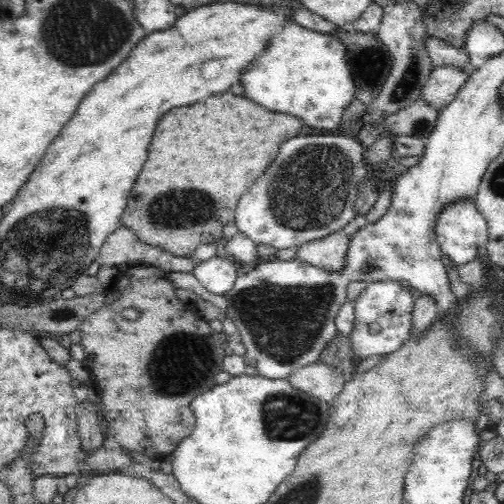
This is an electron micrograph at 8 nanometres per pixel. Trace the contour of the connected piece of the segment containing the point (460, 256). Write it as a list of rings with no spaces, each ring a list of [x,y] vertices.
[[[474,201],[456,202],[442,210],[436,224],[435,236],[441,254],[445,254],[457,268],[478,257],[478,248],[487,245],[488,228]]]

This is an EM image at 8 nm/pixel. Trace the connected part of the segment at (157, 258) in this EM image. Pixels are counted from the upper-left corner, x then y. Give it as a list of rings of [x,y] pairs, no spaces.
[[[124,226],[110,234],[104,245],[100,248],[96,259],[100,264],[108,267],[120,265],[153,265],[166,271],[168,274],[174,272],[192,272],[196,266],[192,260],[183,257],[171,256],[162,247],[151,247],[138,241],[138,238]]]

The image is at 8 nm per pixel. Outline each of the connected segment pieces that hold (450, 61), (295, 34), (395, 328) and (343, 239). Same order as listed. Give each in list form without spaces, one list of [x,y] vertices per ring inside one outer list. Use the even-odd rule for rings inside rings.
[[[428,37],[425,47],[435,67],[454,66],[468,76],[478,68],[478,62],[472,59],[465,49],[456,48],[444,40]]]
[[[290,23],[273,36],[267,46],[268,48],[250,63],[242,76],[246,96],[269,111],[291,114],[300,119],[302,124],[312,128],[324,128],[333,132],[340,127],[344,110],[356,98],[358,88],[349,67],[346,47],[338,37],[335,34],[332,36],[304,28],[298,23]]]
[[[398,281],[371,282],[350,305],[354,309],[354,318],[352,331],[346,336],[352,351],[360,360],[396,352],[409,340],[414,329],[412,322],[414,296],[410,289]]]
[[[342,231],[334,232],[322,239],[296,247],[296,257],[322,270],[339,272],[346,265],[349,238]]]

